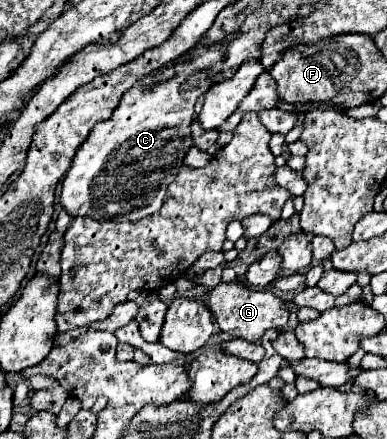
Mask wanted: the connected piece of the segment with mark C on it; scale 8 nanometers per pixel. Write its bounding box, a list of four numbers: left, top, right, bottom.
[59,46,223,222]

